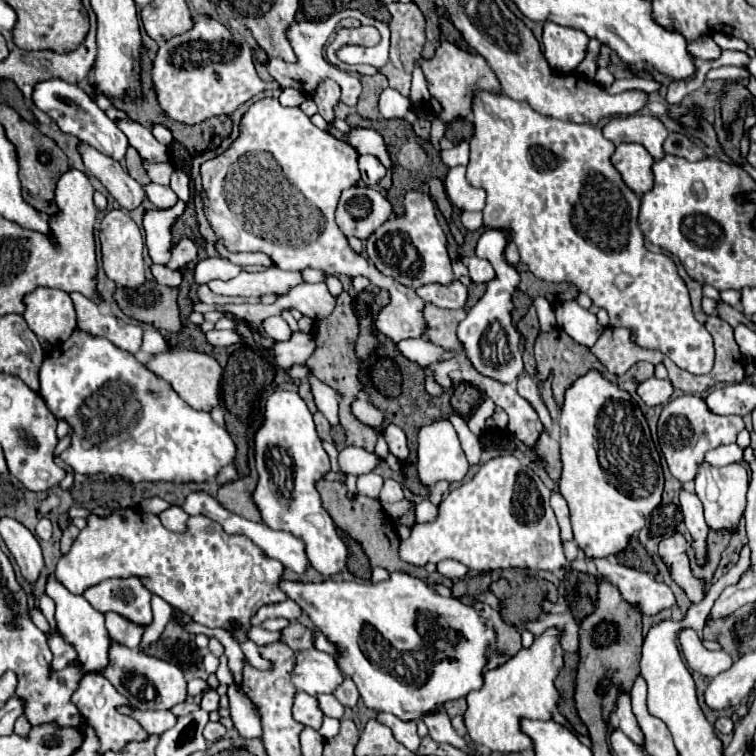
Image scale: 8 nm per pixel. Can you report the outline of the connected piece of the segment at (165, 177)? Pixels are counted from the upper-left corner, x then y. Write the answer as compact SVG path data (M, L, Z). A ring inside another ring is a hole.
M143 159L143 165L147 169L147 175L153 183L161 183L161 185L169 185L171 175L174 171L173 166L170 163L151 163L151 161L145 161Z

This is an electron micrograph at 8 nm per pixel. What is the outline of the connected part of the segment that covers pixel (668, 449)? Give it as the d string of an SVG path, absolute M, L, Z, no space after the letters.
M681 395L677 399L671 399L667 405L663 405L661 417L659 417L659 445L667 459L669 471L673 477L677 477L681 483L689 483L697 475L697 463L703 463L703 455L709 449L715 449L719 445L729 445L735 441L737 433L743 429L743 419L729 415L721 417L707 409L705 401L697 395Z

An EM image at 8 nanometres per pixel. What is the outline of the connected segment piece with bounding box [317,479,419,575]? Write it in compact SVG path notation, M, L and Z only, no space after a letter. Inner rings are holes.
M321 479L321 481L317 481L317 491L321 493L321 503L325 505L325 511L333 517L333 521L339 529L343 529L347 535L351 535L361 545L363 553L369 557L371 567L379 565L379 567L385 567L389 573L393 573L393 571L405 571L405 573L415 573L415 575L419 573L417 567L401 561L401 557L399 557L399 539L393 533L391 533L391 541L389 541L387 531L383 527L383 523L387 521L387 515L375 499L359 495L359 493L357 493L355 499L349 499L349 495L347 495L349 491L347 491L345 483L341 483L341 481Z

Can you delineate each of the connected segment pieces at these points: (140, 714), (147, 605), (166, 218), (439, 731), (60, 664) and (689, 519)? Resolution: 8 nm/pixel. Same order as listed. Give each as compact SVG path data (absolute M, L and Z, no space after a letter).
M119 705L117 711L135 717L135 719L139 721L139 725L141 725L147 733L155 733L155 735L159 735L159 733L163 733L163 731L167 731L169 727L175 725L175 715L169 713L169 711L145 711L145 709L137 711L137 709L129 709L127 705Z
M127 577L127 579L109 579L99 585L89 587L83 597L101 613L115 611L123 617L127 617L133 623L149 625L151 615L151 597L149 589L145 589L143 581L139 577Z
M177 201L177 205L169 209L147 209L143 213L143 229L145 243L149 249L149 257L153 263L165 265L171 257L171 225L185 211L185 203Z
M437 709L437 713L429 713L429 717L423 717L425 725L429 727L429 735L439 741L439 743L449 743L453 747L463 749L465 745L471 745L471 749L477 749L469 737L459 737L451 723L449 723L449 715L445 713L445 709Z
M49 629L49 645L53 647L53 663L51 663L51 667L55 671L77 661L77 651L73 649L73 645L69 645L65 641L65 637L61 637L59 629Z
M681 489L679 493L679 503L681 503L681 511L683 511L683 519L685 525L693 537L693 545L699 551L697 555L697 563L703 565L705 563L705 537L707 537L707 523L703 517L703 507L701 501L695 493L689 493L687 489Z

